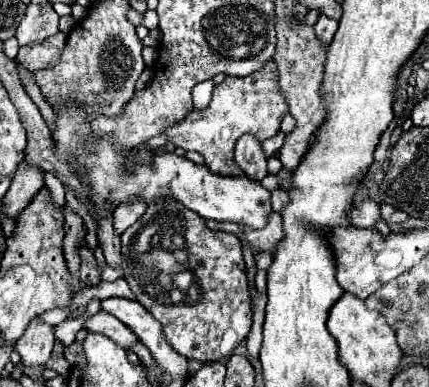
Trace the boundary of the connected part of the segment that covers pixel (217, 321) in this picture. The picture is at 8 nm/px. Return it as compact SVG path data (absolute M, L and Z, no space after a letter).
M159 201L147 207L145 215L121 235L121 253L125 281L137 295L137 301L163 325L163 333L177 353L201 363L223 361L233 355L235 347L247 337L253 315L245 261L237 235L211 231L205 219L177 201Z

